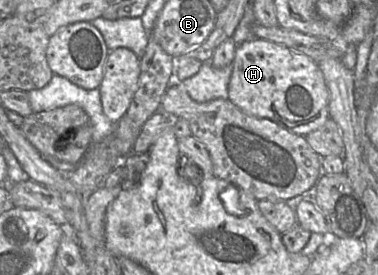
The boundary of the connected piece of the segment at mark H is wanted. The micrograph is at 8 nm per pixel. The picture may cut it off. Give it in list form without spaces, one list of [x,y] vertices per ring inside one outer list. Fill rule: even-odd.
[[[261,38],[238,43],[232,60],[228,99],[255,117],[267,118],[288,131],[306,136],[329,119],[329,92],[316,61]]]

